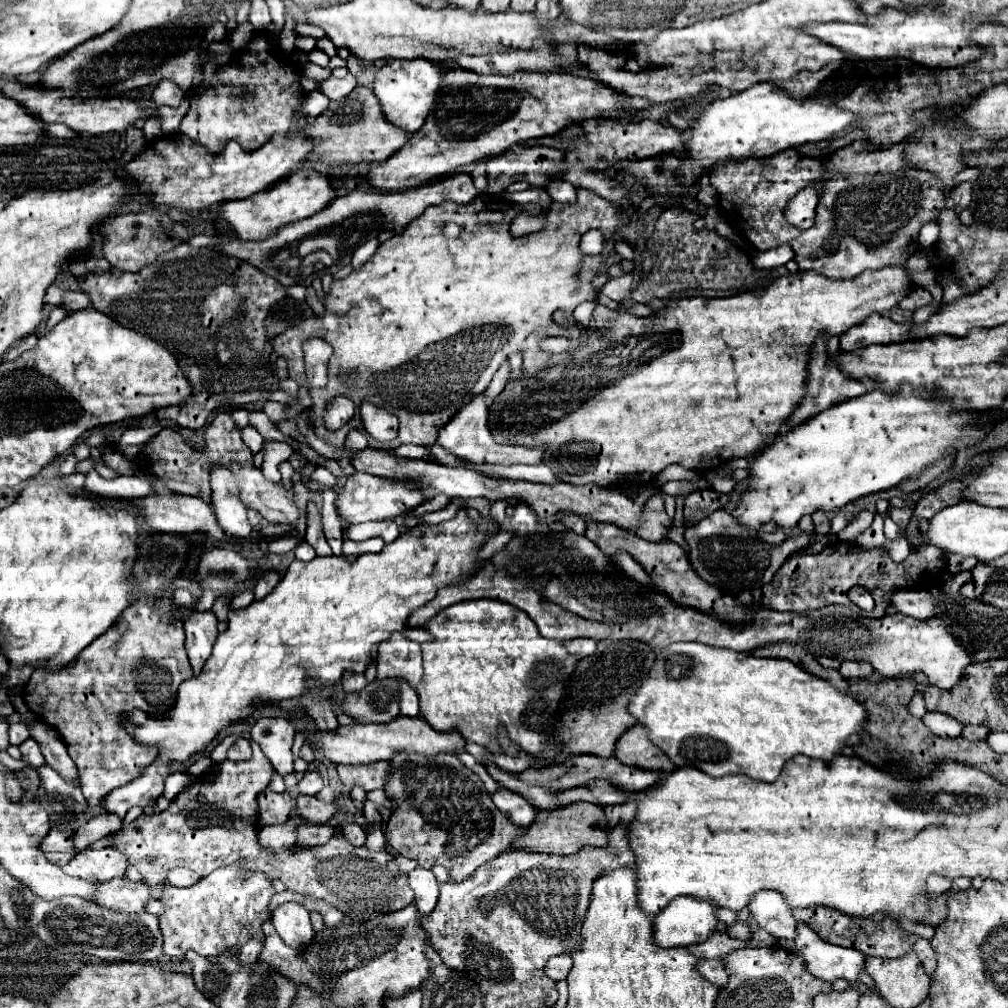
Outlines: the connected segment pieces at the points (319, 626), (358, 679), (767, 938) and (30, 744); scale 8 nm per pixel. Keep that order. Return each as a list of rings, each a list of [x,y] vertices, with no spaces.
[[[460,508],[452,520],[422,526],[420,536],[406,532],[392,544],[384,544],[382,552],[358,556],[354,562],[348,562],[344,556],[314,558],[310,562],[292,560],[278,586],[264,600],[254,600],[250,606],[228,614],[228,630],[218,636],[204,672],[180,684],[178,700],[170,710],[170,716],[166,716],[166,720],[148,720],[148,714],[134,710],[124,722],[126,730],[142,744],[158,744],[162,760],[186,762],[194,752],[206,748],[220,728],[234,720],[248,718],[254,710],[254,702],[264,704],[300,698],[308,688],[306,676],[312,676],[316,684],[326,686],[340,682],[344,670],[364,672],[374,648],[386,642],[394,632],[404,632],[406,638],[418,644],[432,642],[434,636],[430,636],[430,632],[408,626],[412,610],[426,606],[440,588],[470,580],[480,568],[478,552],[502,530],[504,526],[496,526],[494,522],[474,522],[468,518],[466,510]]]
[[[346,672],[342,676],[342,688],[344,692],[356,692],[356,690],[362,690],[364,686],[360,684],[366,684],[366,680],[360,676],[360,674],[354,674],[354,672]]]
[[[749,915],[748,921],[752,932],[752,937],[748,941],[746,947],[767,947],[774,946],[778,943],[778,939],[771,936],[767,931],[759,928],[752,915]]]
[[[28,738],[20,744],[20,752],[22,752],[22,760],[28,762],[30,766],[42,766],[44,764],[44,756],[32,738]]]

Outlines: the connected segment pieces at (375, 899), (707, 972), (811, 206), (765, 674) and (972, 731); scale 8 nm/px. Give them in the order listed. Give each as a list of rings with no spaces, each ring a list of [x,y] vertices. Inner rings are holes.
[[[256,752],[246,762],[222,760],[214,766],[208,780],[196,778],[186,790],[182,790],[168,806],[168,810],[152,816],[140,816],[134,820],[134,826],[124,826],[120,832],[110,834],[112,848],[118,848],[124,856],[128,856],[128,864],[136,866],[142,874],[142,880],[148,886],[164,884],[166,874],[176,866],[186,866],[198,872],[200,876],[210,874],[212,870],[226,864],[242,864],[252,870],[262,870],[270,880],[280,878],[288,890],[308,894],[314,898],[322,898],[340,912],[344,912],[352,920],[368,920],[372,916],[390,914],[406,908],[414,900],[414,892],[410,892],[406,874],[398,870],[398,864],[390,852],[372,852],[366,846],[352,846],[344,836],[332,836],[322,846],[290,846],[282,852],[266,852],[266,848],[258,842],[258,794],[266,790],[272,778],[272,766],[268,764],[262,752]]]
[[[700,960],[698,962],[698,972],[706,980],[710,980],[712,984],[716,984],[718,988],[724,988],[726,982],[728,982],[726,968],[724,968],[724,962],[722,960]]]
[[[808,186],[794,196],[786,206],[786,218],[798,228],[810,228],[814,224],[814,210],[818,204],[818,186]]]
[[[676,642],[676,644],[670,644],[668,648],[658,652],[658,658],[656,658],[654,668],[650,670],[650,676],[642,682],[640,690],[630,700],[630,714],[648,730],[650,740],[654,744],[658,744],[658,748],[662,748],[668,754],[668,758],[674,762],[676,768],[694,766],[694,768],[698,768],[698,770],[702,770],[702,772],[706,772],[710,776],[746,774],[752,780],[760,780],[760,782],[774,782],[780,776],[780,772],[784,770],[784,764],[788,760],[792,760],[794,756],[798,756],[798,754],[804,754],[804,756],[810,756],[810,758],[818,758],[818,760],[832,760],[846,746],[850,734],[860,732],[864,722],[866,722],[866,710],[858,702],[858,698],[854,694],[836,690],[828,680],[822,680],[822,678],[798,668],[790,660],[756,658],[756,656],[752,656],[748,652],[714,648],[714,646],[706,646],[706,644],[698,644],[698,642]]]
[[[978,724],[978,726],[964,726],[964,738],[966,740],[984,740],[988,736],[990,728],[986,724]]]

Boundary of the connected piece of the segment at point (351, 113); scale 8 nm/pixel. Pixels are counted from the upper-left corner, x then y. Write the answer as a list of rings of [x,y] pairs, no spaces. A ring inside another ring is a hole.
[[[356,86],[342,100],[330,102],[328,110],[308,124],[306,136],[308,134],[312,138],[318,138],[318,146],[316,146],[318,152],[314,148],[312,154],[316,154],[316,158],[326,164],[382,162],[382,160],[390,158],[396,150],[400,150],[410,138],[410,132],[400,130],[392,122],[386,120],[374,92],[370,88],[362,88],[362,86]]]

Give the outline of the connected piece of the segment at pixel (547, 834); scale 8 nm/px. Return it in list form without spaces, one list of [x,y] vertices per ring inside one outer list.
[[[574,802],[566,808],[558,810],[538,810],[536,820],[532,826],[528,826],[528,832],[514,840],[514,844],[508,850],[522,848],[530,852],[548,852],[548,854],[574,854],[582,846],[606,846],[608,844],[608,820],[602,807],[588,802]]]

